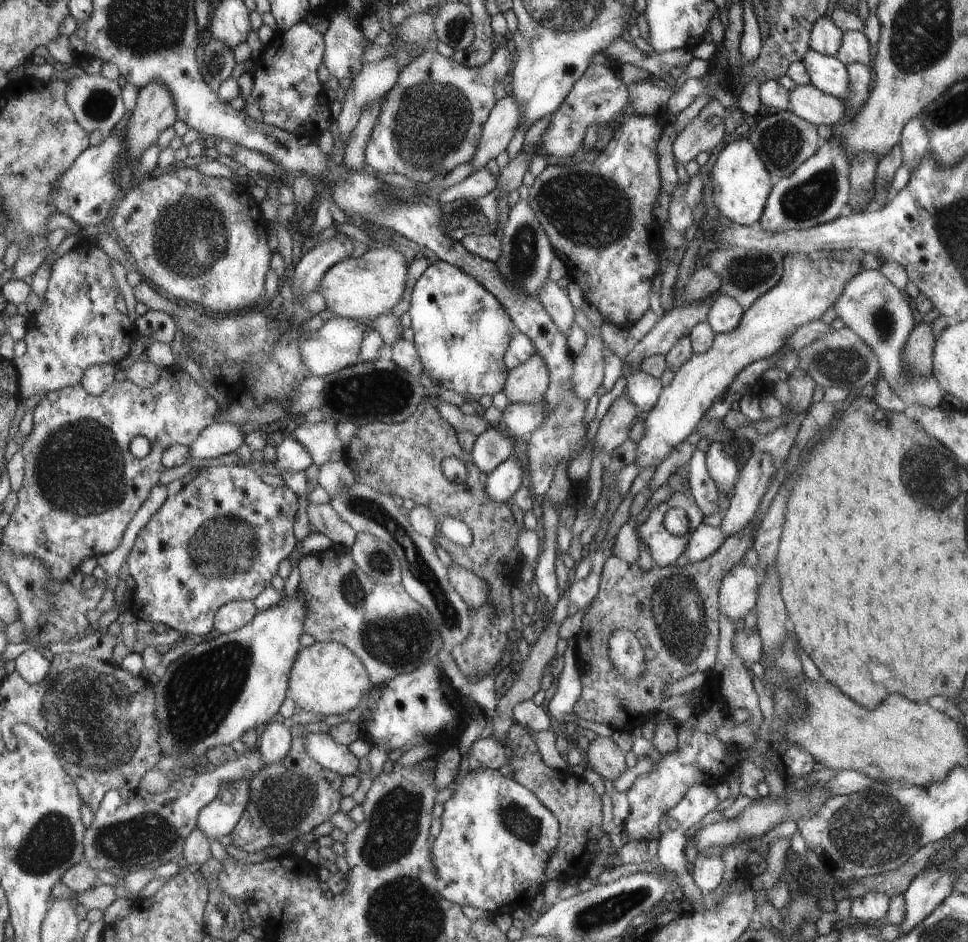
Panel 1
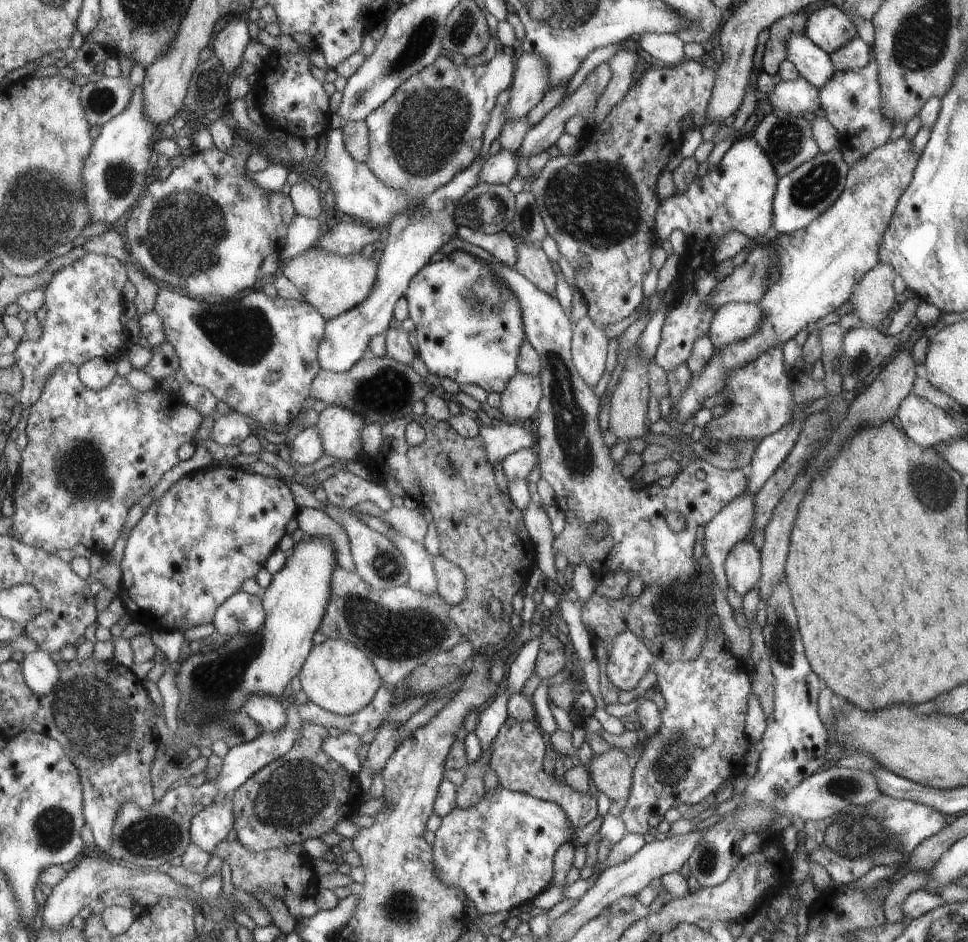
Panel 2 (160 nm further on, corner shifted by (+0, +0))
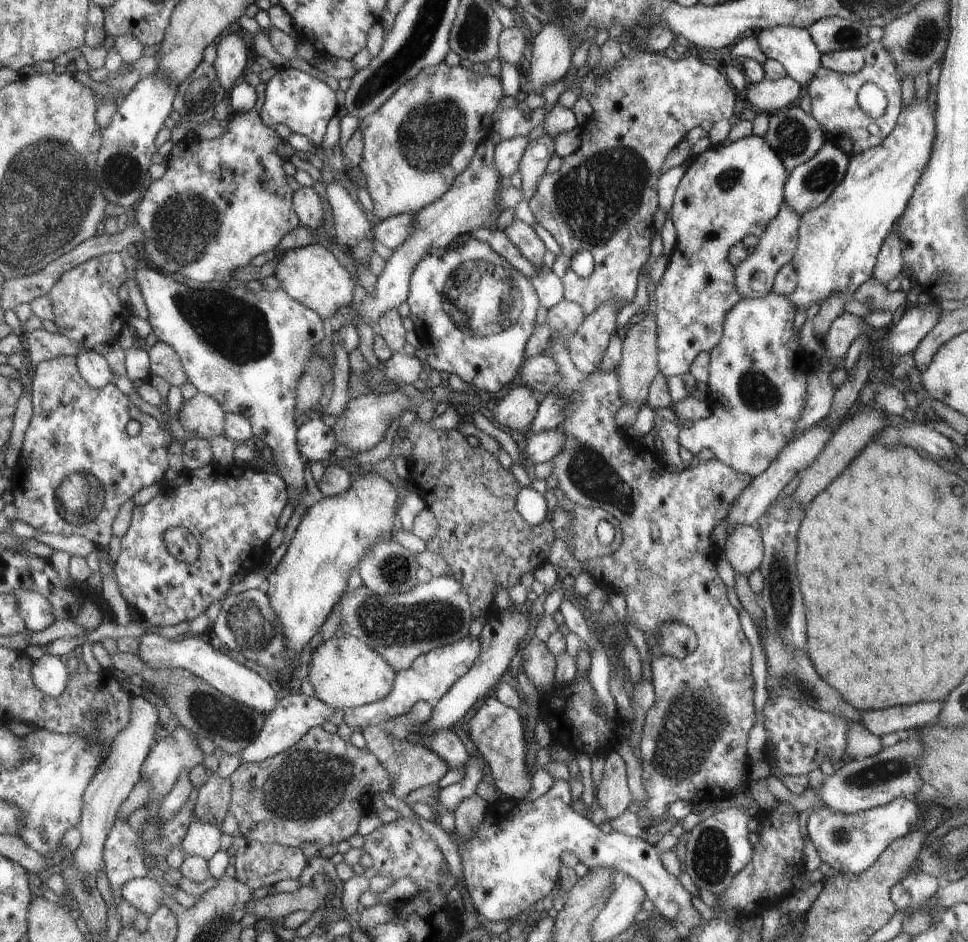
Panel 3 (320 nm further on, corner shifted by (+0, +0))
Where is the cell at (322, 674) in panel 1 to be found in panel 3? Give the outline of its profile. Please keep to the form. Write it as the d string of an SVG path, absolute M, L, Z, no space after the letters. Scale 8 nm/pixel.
M333 636L317 647L309 674L315 695L338 709L356 707L387 697L395 678L393 666L381 654L358 638L347 636Z

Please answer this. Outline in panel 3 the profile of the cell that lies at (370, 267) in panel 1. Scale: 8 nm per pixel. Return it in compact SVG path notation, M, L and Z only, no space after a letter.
M318 243L285 251L276 264L274 276L280 282L281 289L306 307L317 311L323 318L333 317L341 306L351 302L355 286L355 280L341 266L341 262Z

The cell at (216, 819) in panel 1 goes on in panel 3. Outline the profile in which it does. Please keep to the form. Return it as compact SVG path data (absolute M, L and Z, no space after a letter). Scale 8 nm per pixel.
M199 819L192 821L189 832L182 842L184 856L199 855L210 861L221 849L221 827L213 823L204 823Z

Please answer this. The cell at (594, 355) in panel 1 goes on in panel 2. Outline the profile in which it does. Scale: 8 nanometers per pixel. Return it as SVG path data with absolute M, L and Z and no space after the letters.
M585 316L573 322L571 355L581 378L595 385L605 369L609 340L602 328Z

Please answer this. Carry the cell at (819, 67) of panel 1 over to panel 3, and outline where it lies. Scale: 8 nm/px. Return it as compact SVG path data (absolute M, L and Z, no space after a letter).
M777 25L759 29L754 37L766 58L780 62L787 76L801 86L821 67L822 53L807 29Z

